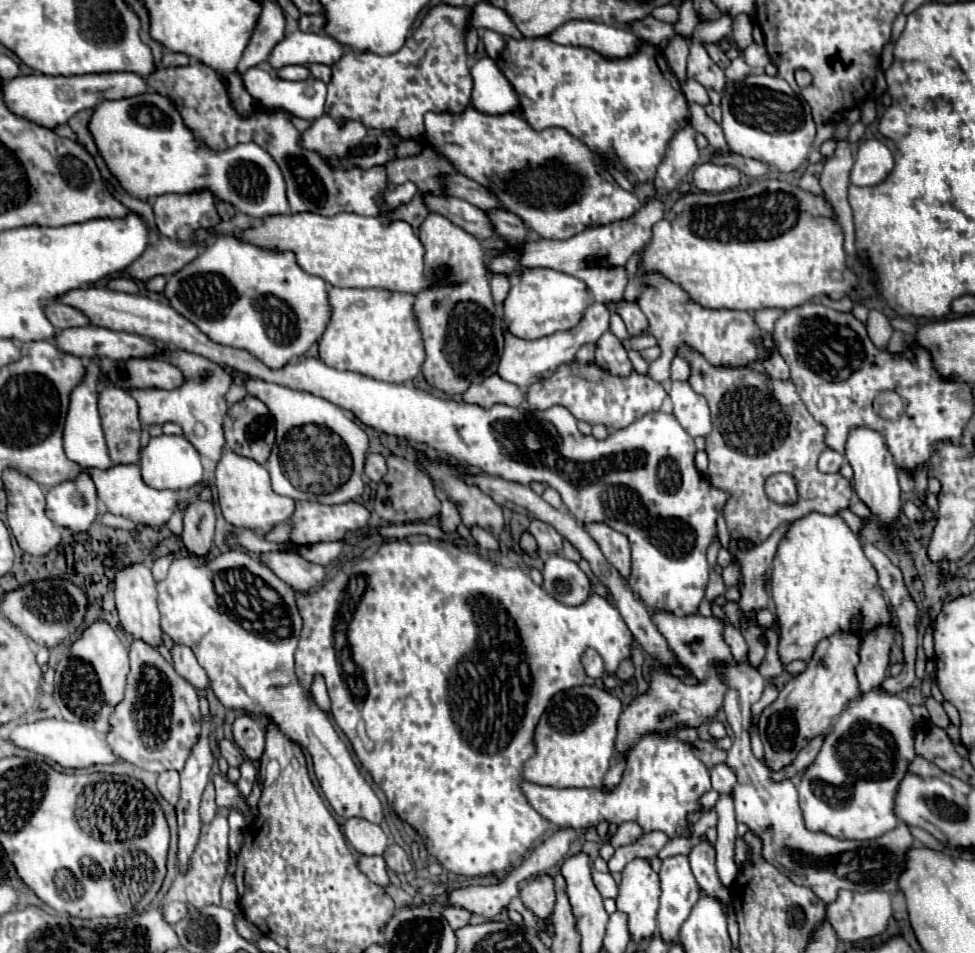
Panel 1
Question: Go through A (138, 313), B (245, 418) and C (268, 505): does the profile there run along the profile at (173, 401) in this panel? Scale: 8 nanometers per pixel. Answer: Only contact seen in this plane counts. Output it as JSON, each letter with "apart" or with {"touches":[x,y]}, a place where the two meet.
{"A":{"touches":[199,354]},"B":{"touches":[223,428]},"C":{"touches":[221,454]}}

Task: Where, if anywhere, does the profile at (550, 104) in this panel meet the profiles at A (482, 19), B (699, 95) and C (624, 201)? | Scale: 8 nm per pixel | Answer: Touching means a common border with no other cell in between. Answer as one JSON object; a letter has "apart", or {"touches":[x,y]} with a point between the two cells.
{"A":{"touches":[514,38]},"B":{"touches":[683,93]},"C":{"touches":[560,128]}}

